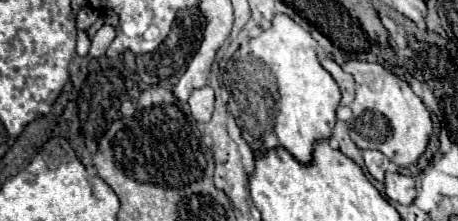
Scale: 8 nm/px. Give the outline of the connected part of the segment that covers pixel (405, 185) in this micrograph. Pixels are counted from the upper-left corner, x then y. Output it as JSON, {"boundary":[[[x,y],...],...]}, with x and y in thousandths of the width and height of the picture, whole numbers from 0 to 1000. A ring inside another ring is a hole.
{"boundary":[[[867,778],[841,787],[841,878],[871,923],[897,923],[906,905],[906,814]]]}

